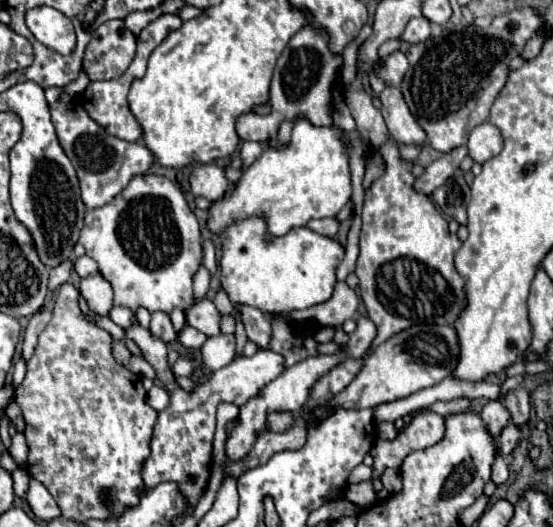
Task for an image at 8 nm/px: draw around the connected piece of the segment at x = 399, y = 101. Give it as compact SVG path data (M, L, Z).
M387 85L381 95L379 95L383 107L381 107L381 113L385 117L385 123L387 123L387 129L389 129L389 135L399 143L399 145L411 145L411 143L425 143L427 135L425 131L419 127L419 123L415 121L415 117L411 115L405 99L403 99L403 93L399 87L393 87L393 85Z

